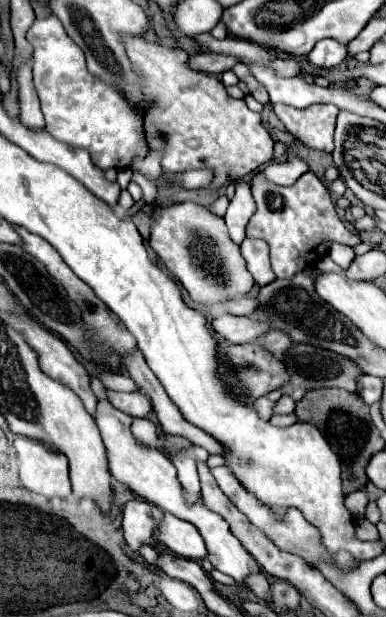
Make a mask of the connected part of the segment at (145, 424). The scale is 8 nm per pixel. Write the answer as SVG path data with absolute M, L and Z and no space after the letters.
M134 419L132 433L144 445L150 445L150 447L156 447L156 449L160 449L160 445L162 445L158 429L156 429L156 425L150 419Z

